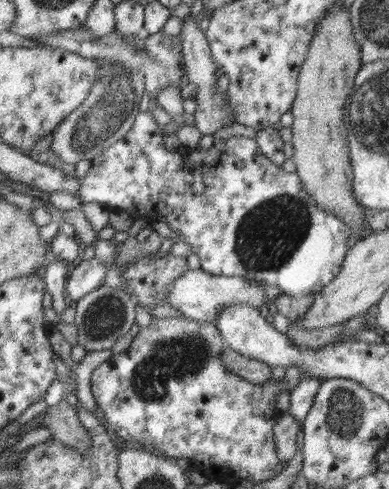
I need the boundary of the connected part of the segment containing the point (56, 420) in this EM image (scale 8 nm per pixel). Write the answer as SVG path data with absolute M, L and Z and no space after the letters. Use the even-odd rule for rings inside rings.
M66 400L48 406L45 410L46 415L41 426L46 426L52 432L52 438L83 454L91 450L90 434L80 425L78 416Z

